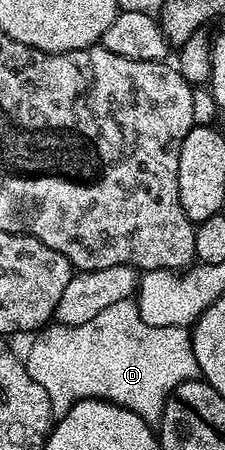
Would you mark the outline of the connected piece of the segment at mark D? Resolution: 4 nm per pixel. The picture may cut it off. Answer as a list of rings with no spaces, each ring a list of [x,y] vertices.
[[[132,298],[114,302],[114,306],[102,310],[102,314],[90,318],[90,322],[82,322],[80,326],[49,323],[36,338],[28,348],[28,356],[26,355],[28,373],[34,382],[38,382],[38,386],[42,386],[42,390],[46,390],[52,415],[56,418],[65,416],[75,404],[83,400],[108,400],[126,410],[134,410],[138,418],[156,426],[162,418],[168,395],[182,382],[200,376],[198,358],[194,358],[191,331],[178,326],[146,326],[138,314],[136,301]]]

